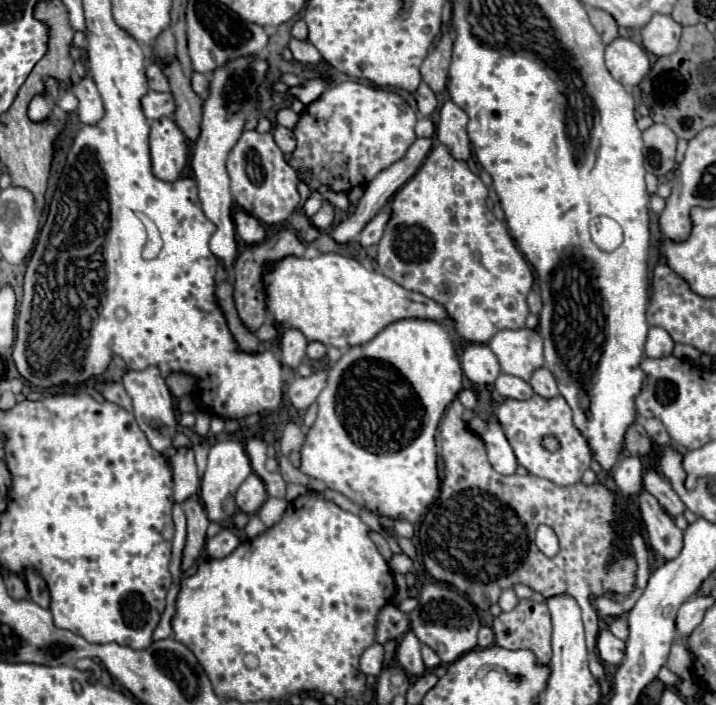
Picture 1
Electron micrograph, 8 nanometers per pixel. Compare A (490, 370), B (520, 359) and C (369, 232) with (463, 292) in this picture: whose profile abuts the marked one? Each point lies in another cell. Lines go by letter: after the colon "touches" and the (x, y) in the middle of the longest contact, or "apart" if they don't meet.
A: touches (476, 343)
B: touches (502, 330)
C: touches (386, 224)

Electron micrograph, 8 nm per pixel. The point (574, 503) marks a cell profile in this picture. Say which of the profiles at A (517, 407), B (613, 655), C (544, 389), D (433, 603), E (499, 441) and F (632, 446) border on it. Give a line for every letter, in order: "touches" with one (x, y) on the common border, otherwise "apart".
A: touches (551, 480)
B: touches (595, 641)
C: apart
D: touches (456, 591)
E: touches (491, 465)
F: apart

